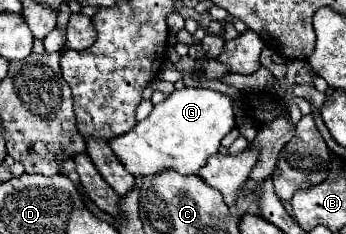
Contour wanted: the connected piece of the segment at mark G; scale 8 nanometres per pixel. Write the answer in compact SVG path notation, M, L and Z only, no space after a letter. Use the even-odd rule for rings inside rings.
M184 87L180 91L174 91L166 101L154 105L152 113L144 121L138 121L132 131L110 139L108 145L120 159L120 163L126 167L126 171L134 177L158 175L168 169L174 169L182 175L196 175L200 167L204 167L204 161L210 155L218 153L220 141L232 127L234 127L234 111L232 111L232 99L228 95L204 87Z

